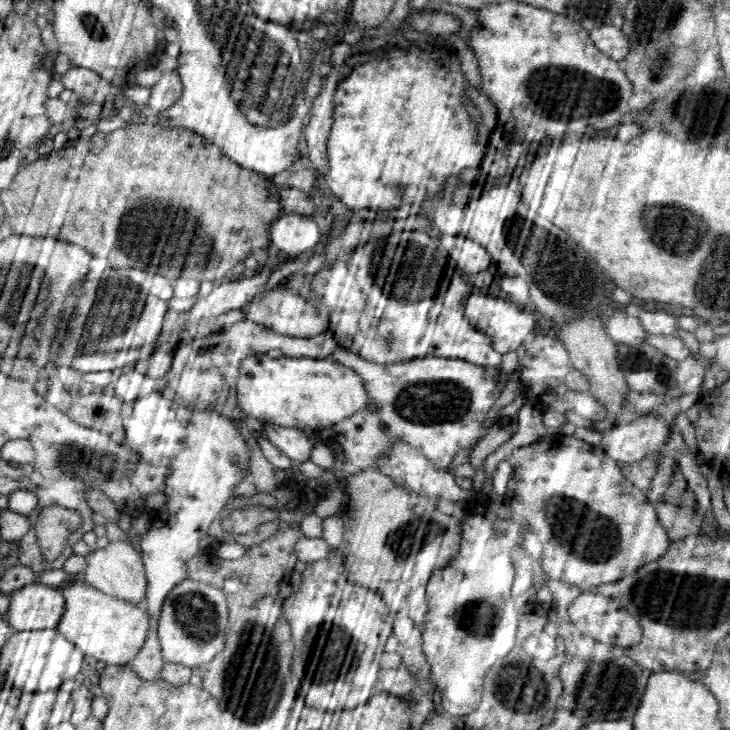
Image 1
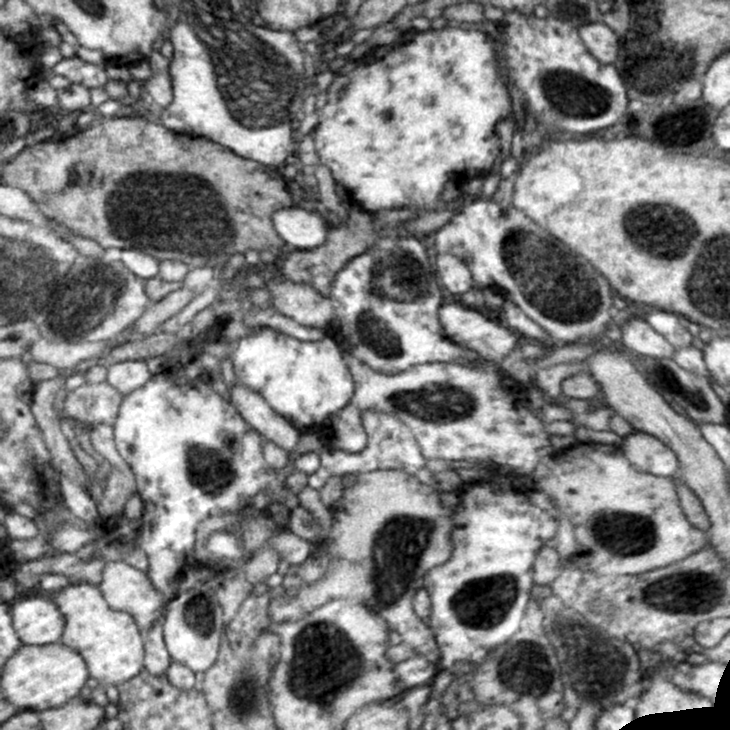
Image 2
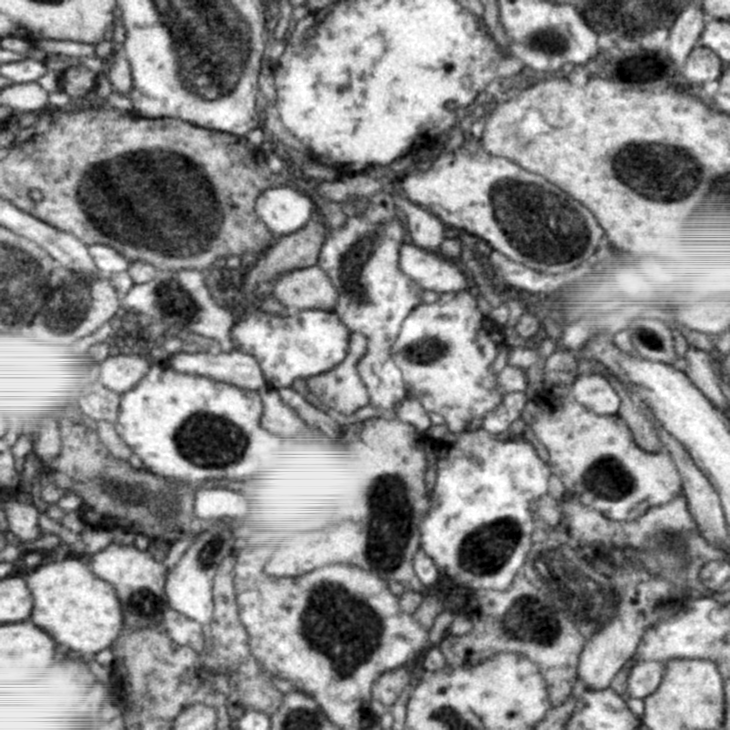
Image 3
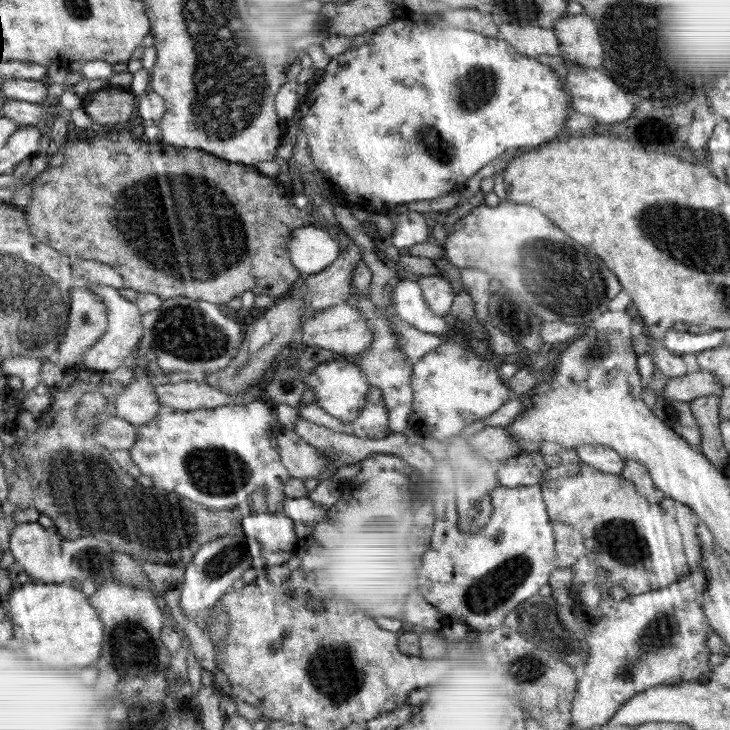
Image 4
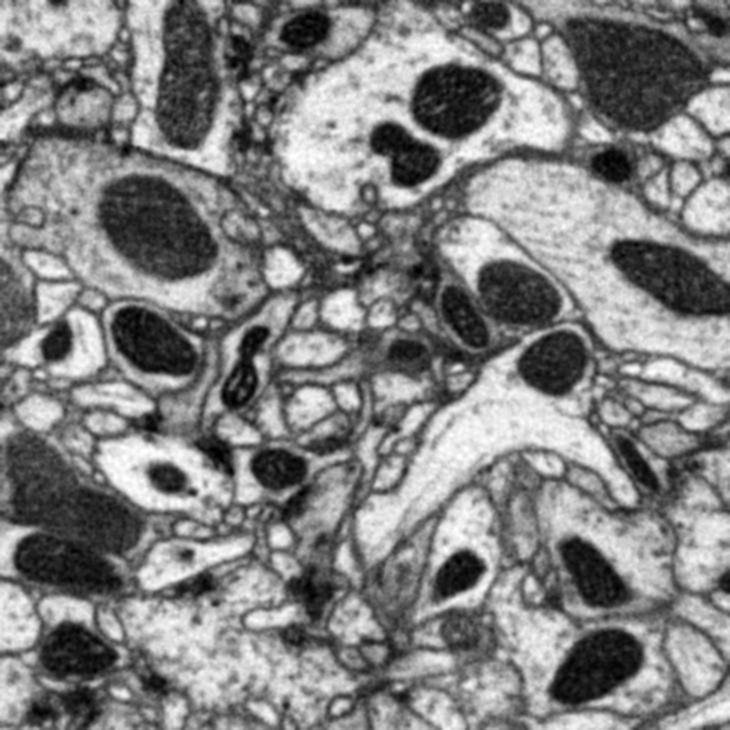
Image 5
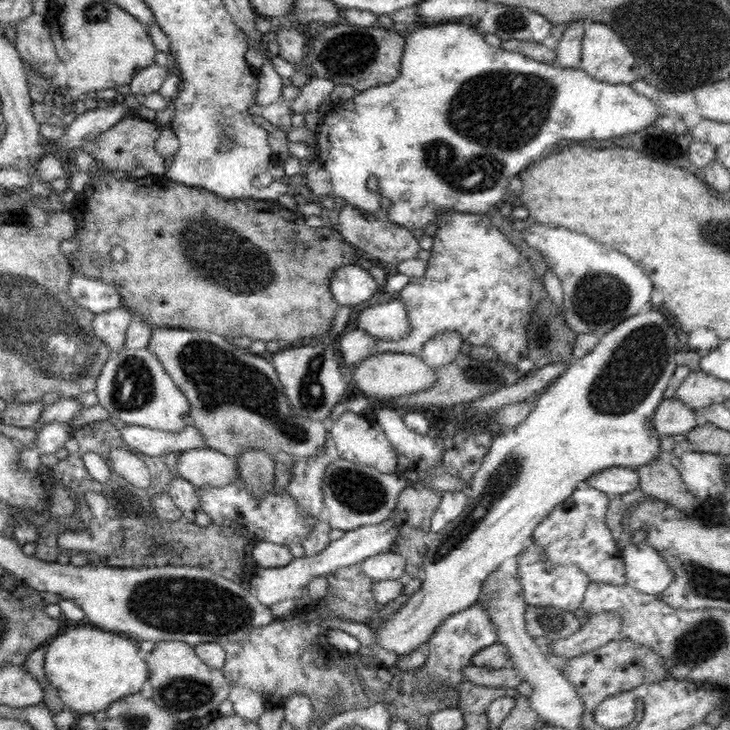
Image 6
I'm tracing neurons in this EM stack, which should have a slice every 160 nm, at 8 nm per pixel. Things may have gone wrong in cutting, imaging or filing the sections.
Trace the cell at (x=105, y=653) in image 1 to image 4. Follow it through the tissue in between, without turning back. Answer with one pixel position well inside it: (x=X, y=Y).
(x=56, y=625)

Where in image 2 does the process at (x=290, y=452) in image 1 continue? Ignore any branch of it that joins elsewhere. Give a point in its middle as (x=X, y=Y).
(x=252, y=409)

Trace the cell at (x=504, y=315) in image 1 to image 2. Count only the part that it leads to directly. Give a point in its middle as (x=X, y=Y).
(x=468, y=330)

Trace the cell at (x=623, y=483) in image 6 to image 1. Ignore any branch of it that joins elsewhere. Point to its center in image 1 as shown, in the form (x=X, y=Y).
(x=628, y=443)

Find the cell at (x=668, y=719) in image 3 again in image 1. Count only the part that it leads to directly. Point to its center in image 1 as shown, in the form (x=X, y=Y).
(x=678, y=717)

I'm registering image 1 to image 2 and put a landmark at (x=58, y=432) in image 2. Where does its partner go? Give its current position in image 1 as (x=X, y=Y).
(x=65, y=445)

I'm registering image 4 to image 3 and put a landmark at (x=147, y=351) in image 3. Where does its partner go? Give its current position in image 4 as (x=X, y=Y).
(x=160, y=377)

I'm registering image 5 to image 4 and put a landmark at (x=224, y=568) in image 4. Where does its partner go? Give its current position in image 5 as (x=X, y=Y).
(x=168, y=571)

